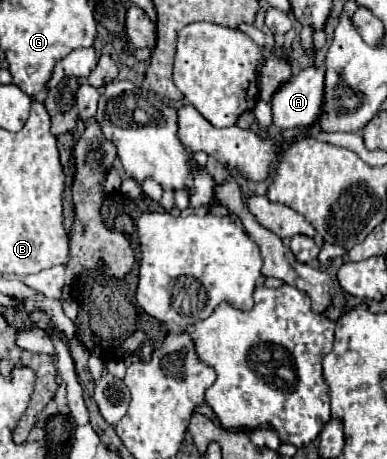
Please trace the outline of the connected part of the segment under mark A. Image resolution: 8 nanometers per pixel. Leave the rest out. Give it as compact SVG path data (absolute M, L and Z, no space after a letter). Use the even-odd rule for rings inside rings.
M317 66L305 68L283 84L271 102L273 124L281 130L309 128L319 122L325 104L325 72Z

